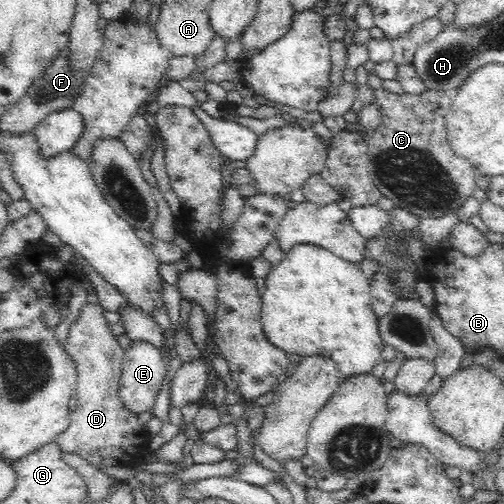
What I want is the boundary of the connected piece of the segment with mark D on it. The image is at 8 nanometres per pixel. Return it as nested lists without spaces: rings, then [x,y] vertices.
[[[99,300],[95,304],[86,301],[82,305],[78,318],[70,324],[64,347],[77,366],[78,380],[75,390],[77,405],[73,413],[69,414],[67,430],[62,432],[55,441],[60,444],[63,452],[79,455],[91,465],[106,464],[130,468],[137,465],[142,452],[148,449],[149,438],[137,416],[124,411],[120,406],[118,388],[125,350],[120,347],[117,336],[110,330],[110,323],[104,317],[104,309]]]

